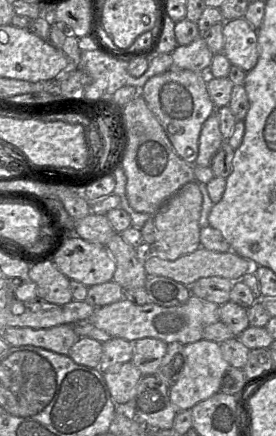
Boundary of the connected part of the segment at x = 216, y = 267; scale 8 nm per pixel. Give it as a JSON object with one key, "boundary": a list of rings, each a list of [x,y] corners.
{"boundary":[[[200,247],[175,260],[152,255],[143,266],[147,275],[168,277],[191,286],[197,280],[211,276],[227,278],[233,282],[241,280],[253,270],[253,263],[233,251],[216,252]]]}

